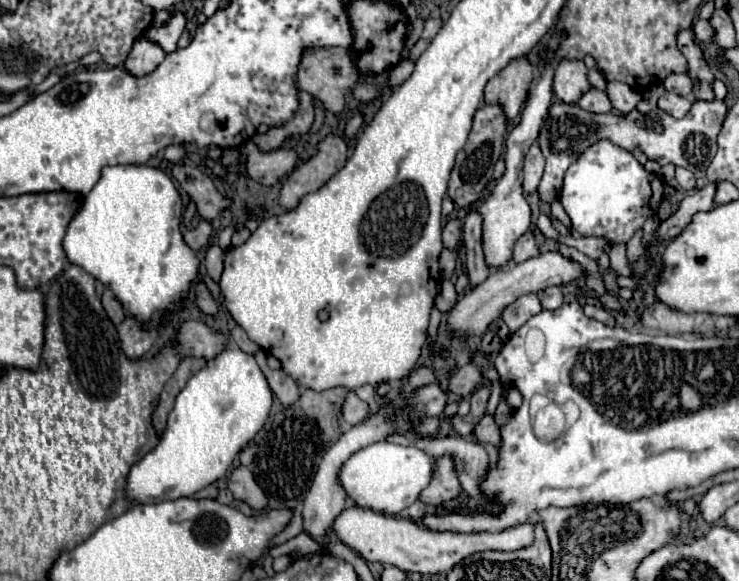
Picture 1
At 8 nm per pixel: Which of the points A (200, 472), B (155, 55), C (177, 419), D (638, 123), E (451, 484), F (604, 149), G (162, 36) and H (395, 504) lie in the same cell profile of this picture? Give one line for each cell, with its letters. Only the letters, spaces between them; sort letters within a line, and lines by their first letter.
A C
B
D
E
F
G
H

